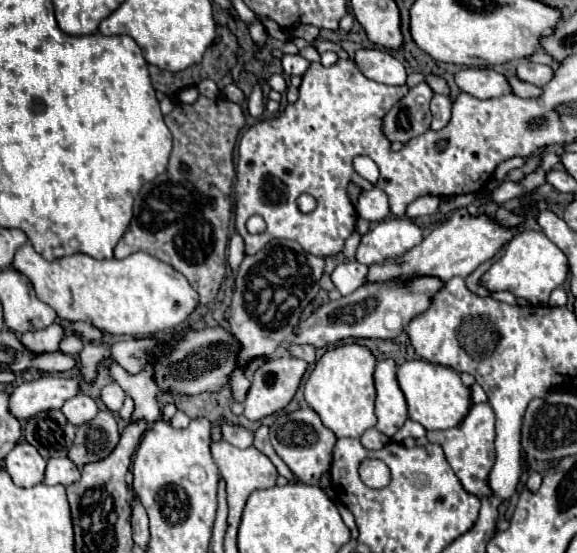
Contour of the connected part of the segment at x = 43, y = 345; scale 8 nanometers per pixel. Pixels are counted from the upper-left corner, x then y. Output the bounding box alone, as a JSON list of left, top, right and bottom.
[21,323,63,355]

